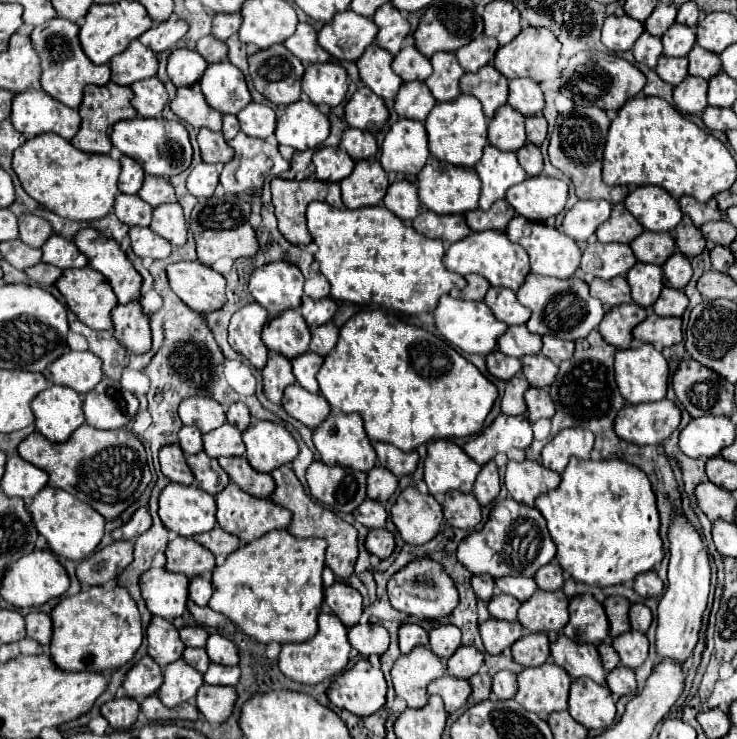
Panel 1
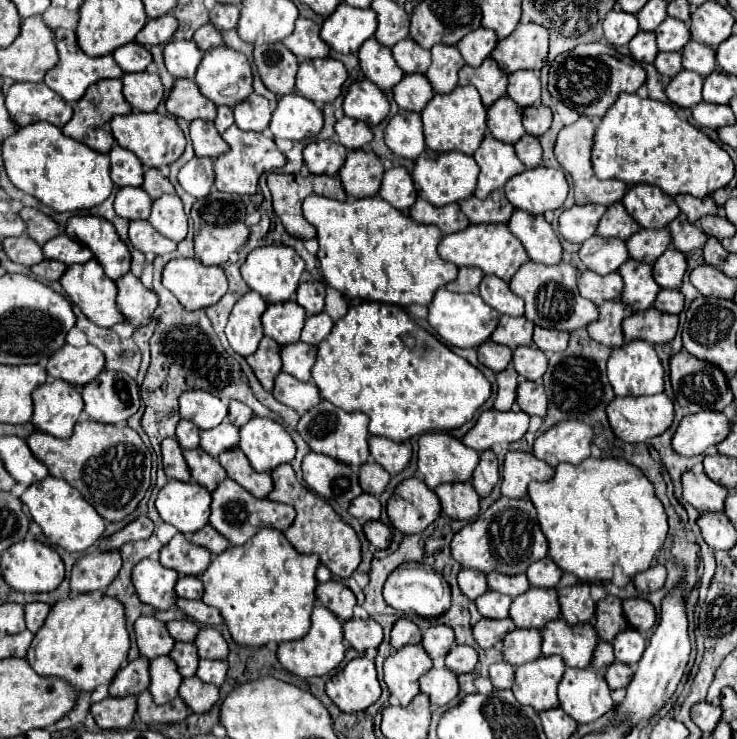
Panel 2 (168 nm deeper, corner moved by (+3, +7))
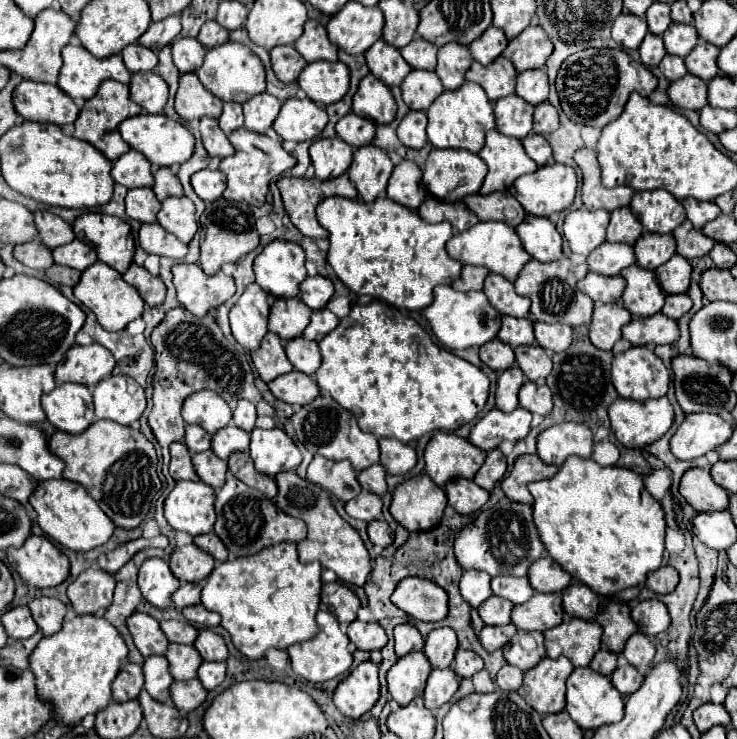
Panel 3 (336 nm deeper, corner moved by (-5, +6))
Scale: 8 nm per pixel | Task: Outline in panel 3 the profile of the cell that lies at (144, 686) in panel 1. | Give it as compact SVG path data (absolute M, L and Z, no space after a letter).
M125 664L119 672L119 676L113 680L113 700L115 702L127 702L135 700L143 688L143 672L139 664Z

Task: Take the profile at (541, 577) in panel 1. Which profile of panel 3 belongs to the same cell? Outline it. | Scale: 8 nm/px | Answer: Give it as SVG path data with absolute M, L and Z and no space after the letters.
M543 554L535 564L531 564L527 578L531 580L531 588L537 592L561 592L571 584L571 576L559 568L549 554Z

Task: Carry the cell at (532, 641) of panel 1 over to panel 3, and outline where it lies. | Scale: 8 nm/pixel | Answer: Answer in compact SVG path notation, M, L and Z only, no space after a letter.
M519 630L511 642L503 648L503 656L509 664L521 668L523 672L537 666L545 658L543 634L541 632L523 632Z

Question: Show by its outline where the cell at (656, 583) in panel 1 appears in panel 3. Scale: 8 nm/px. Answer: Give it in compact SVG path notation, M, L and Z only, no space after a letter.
M661 566L647 576L647 588L657 594L671 594L679 582L677 570L671 566Z

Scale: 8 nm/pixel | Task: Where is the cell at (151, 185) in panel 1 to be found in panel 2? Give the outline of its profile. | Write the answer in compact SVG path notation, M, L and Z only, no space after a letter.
M147 169L145 171L145 183L143 189L151 199L159 199L165 193L175 193L171 181L159 171L159 169Z

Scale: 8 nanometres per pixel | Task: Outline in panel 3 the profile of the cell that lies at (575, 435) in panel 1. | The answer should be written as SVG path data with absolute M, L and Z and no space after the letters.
M557 424L537 436L537 454L547 464L561 466L567 456L589 458L593 452L593 432L585 424Z

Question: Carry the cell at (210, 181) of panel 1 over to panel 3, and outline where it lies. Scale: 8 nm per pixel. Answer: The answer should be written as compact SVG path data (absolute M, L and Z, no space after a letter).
M199 170L191 176L191 186L203 202L217 200L225 190L225 176L219 170Z

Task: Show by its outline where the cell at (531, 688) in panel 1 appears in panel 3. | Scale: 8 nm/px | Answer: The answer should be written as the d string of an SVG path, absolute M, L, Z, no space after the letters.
M559 656L557 660L543 658L535 668L531 668L531 670L525 672L523 686L519 688L519 694L539 714L543 714L543 716L545 714L557 714L557 712L565 710L565 680L569 678L571 672L573 672L573 664L565 656Z

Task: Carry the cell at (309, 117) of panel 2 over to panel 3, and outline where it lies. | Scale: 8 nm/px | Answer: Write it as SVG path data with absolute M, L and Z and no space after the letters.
M289 98L287 102L283 102L281 112L273 122L273 130L283 140L293 142L315 140L321 136L325 126L327 126L327 112L307 98L305 100Z

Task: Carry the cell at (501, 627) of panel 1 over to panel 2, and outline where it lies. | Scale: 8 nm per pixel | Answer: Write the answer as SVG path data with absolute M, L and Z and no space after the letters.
M507 617L507 619L481 619L473 627L473 637L479 643L479 647L489 649L489 647L495 647L497 643L501 643L505 639L505 635L513 629L515 629L515 623L511 617Z

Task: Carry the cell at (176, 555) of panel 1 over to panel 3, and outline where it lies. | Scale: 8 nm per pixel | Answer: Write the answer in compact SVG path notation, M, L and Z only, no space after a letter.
M187 544L183 548L175 548L169 564L171 564L171 572L179 580L201 582L211 574L215 560L195 544Z

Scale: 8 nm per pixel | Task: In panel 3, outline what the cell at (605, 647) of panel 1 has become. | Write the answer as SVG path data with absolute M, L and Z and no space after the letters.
M601 648L601 650L593 656L593 660L591 660L589 666L591 666L595 672L599 672L599 674L611 676L613 670L615 670L615 666L617 666L617 656L615 656L613 652Z

